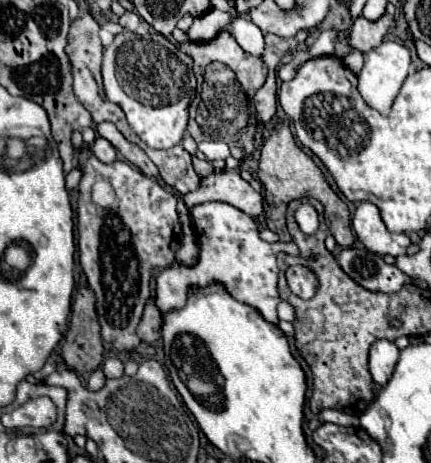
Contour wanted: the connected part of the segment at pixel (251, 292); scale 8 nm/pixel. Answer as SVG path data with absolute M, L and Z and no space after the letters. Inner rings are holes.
M200 203L198 207L194 207L190 211L192 211L192 217L196 219L198 231L202 231L200 233L200 257L198 257L198 263L192 265L192 267L172 265L156 277L156 305L158 305L158 309L162 313L182 309L186 305L186 297L188 297L190 287L194 287L194 285L196 287L208 287L212 283L222 283L234 299L258 309L262 313L262 317L266 317L266 321L278 323L276 305L278 305L280 297L278 297L278 289L276 289L279 277L276 255L280 252L290 252L287 249L298 254L299 250L296 249L296 245L294 243L266 243L266 241L262 241L260 235L258 235L258 225L254 223L254 219L250 215L242 213L240 209L228 205L228 203Z

